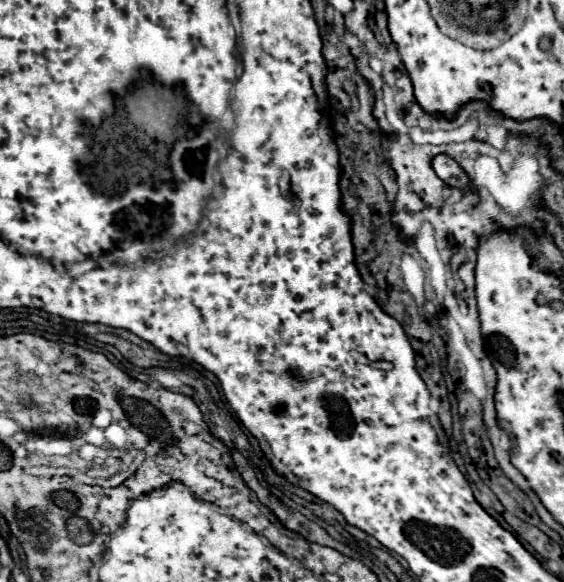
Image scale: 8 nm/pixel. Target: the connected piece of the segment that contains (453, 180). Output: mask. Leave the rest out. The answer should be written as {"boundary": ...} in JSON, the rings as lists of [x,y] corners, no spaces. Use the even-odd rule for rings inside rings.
{"boundary":[[[440,153],[440,155],[434,157],[432,167],[434,167],[436,175],[438,175],[446,185],[450,185],[450,187],[464,187],[464,189],[470,187],[468,175],[460,169],[460,165],[458,165],[452,157]]]}

